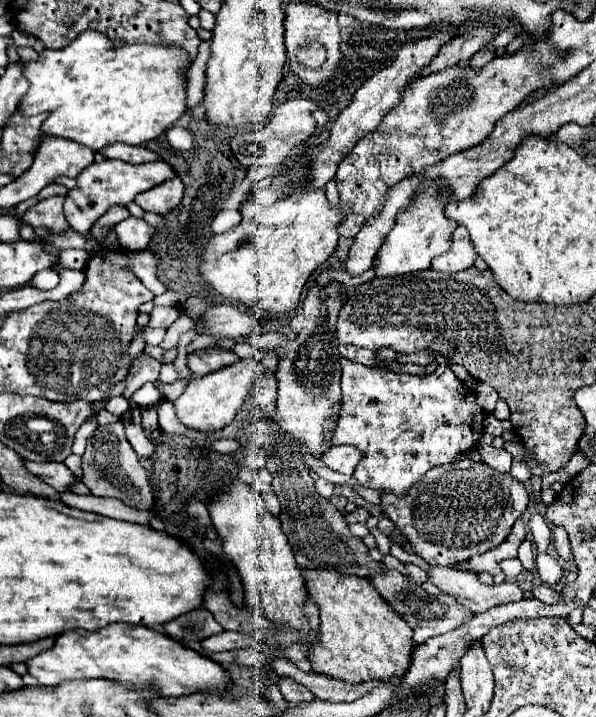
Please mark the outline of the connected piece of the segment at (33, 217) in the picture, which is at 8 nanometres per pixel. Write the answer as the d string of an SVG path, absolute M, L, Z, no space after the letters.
M54 196L54 198L46 198L38 204L34 204L24 216L22 222L30 224L32 228L36 226L48 226L50 232L64 232L68 230L68 222L64 218L62 212L62 204L64 204L64 196Z

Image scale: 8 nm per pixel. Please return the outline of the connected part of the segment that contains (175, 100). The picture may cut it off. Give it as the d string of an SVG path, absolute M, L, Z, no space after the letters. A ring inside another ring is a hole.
M86 30L62 50L42 50L36 60L24 64L22 72L30 82L30 88L20 98L18 108L24 116L34 116L40 112L50 114L42 126L42 134L36 142L36 148L40 146L44 136L68 138L92 148L94 152L116 142L140 146L158 138L182 114L186 114L186 82L182 74L186 74L188 66L188 54L178 46L172 48L154 44L132 44L118 48L104 34Z

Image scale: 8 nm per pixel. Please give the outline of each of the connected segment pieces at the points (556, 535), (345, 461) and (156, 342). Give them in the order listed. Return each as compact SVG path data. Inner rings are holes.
M554 526L552 528L552 538L554 538L554 546L556 546L556 552L562 560L566 562L574 562L574 556L572 556L572 550L570 550L570 542L568 542L568 534L564 528L560 526Z
M334 446L334 448L330 448L330 452L326 452L322 456L322 462L330 470L346 474L346 476L354 474L358 460L360 460L360 454L352 446Z
M143 328L145 343L151 346L159 346L164 339L167 330L164 328Z

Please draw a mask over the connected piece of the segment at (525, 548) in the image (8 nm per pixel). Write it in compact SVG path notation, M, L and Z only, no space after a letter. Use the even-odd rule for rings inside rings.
M524 540L524 542L520 544L520 548L518 548L518 558L520 558L520 562L522 562L524 570L528 570L528 572L536 570L534 552L532 552L532 544L530 544L530 542L526 542L526 540Z

